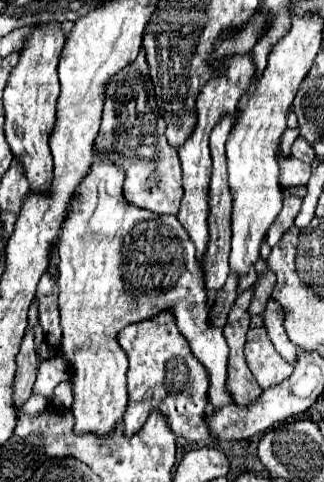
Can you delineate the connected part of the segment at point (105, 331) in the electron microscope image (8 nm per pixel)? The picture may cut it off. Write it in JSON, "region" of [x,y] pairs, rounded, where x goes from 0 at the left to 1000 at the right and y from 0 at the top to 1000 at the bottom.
{"region":[[[293,326],[275,363],[244,380],[238,405],[219,413],[219,429],[188,467],[188,488],[176,500],[182,521],[182,645],[188,645],[188,741],[213,753],[219,799],[225,799],[225,840],[219,857],[231,865],[231,902],[299,902],[343,907],[355,882],[380,869],[392,844],[392,737],[361,707],[367,687],[441,658],[472,658],[522,637],[546,641],[552,685],[574,701],[596,737],[627,753],[645,782],[645,840],[682,849],[719,836],[701,807],[701,741],[707,720],[688,695],[688,678],[657,678],[645,662],[633,575],[620,571],[620,550],[602,533],[602,512],[540,446],[485,446],[429,429],[386,421],[373,405],[386,359],[361,351],[336,330]]]}

